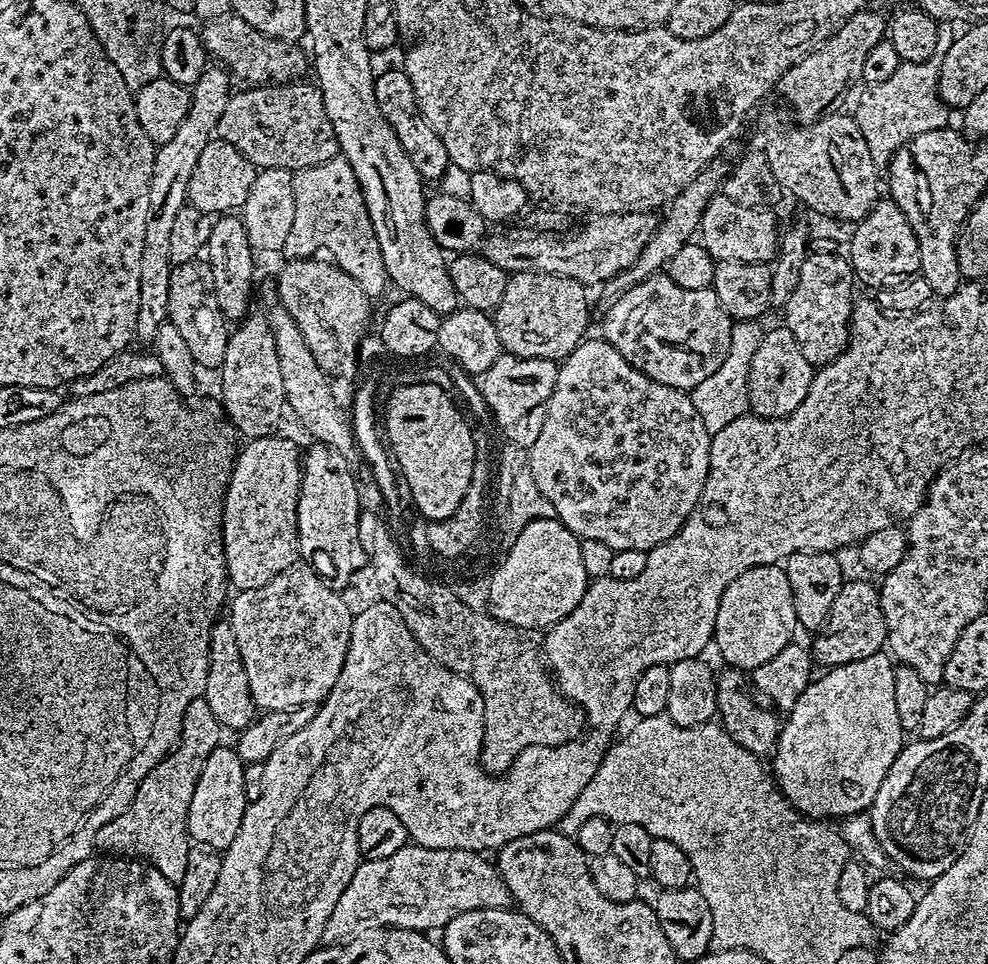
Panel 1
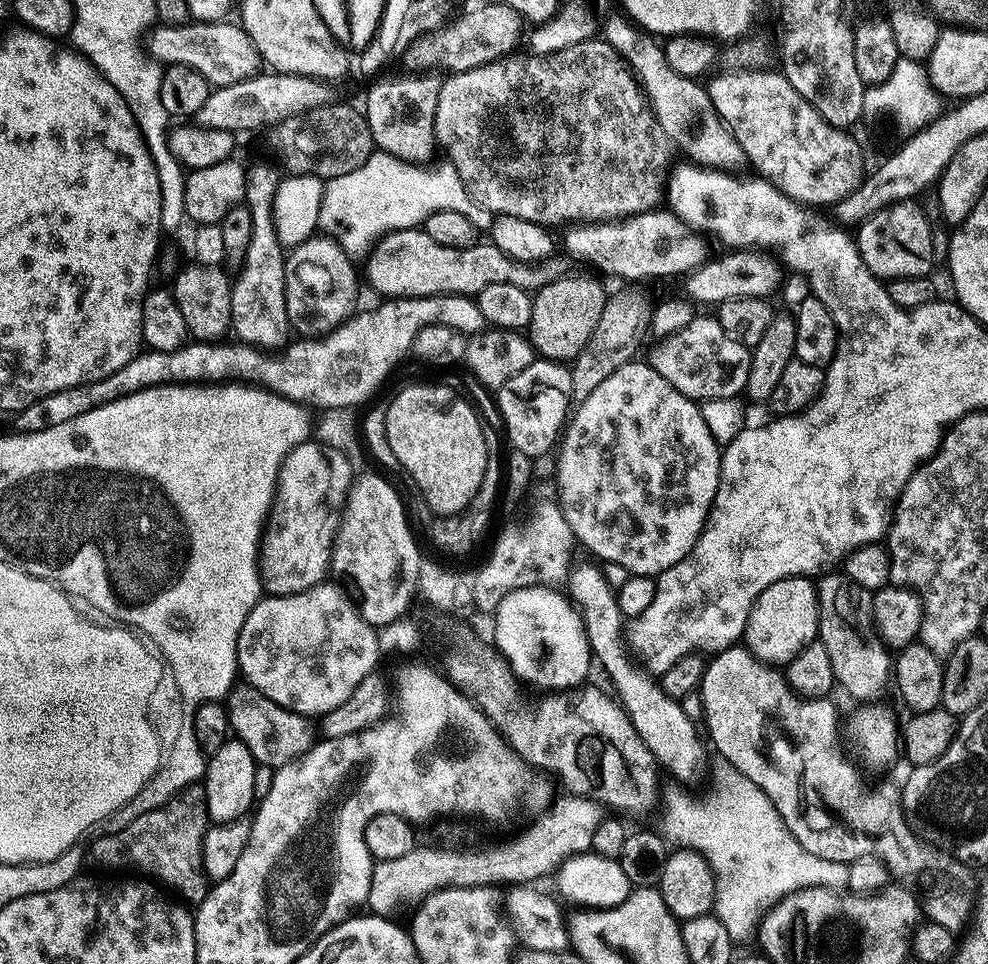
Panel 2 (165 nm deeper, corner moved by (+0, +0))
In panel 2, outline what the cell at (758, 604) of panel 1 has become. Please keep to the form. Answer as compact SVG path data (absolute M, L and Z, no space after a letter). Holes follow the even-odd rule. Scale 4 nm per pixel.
M787 576L785 580L766 586L766 590L762 590L762 594L753 602L742 640L748 651L763 664L786 666L804 647L817 639L819 630L820 603L816 601L816 584L806 576Z

